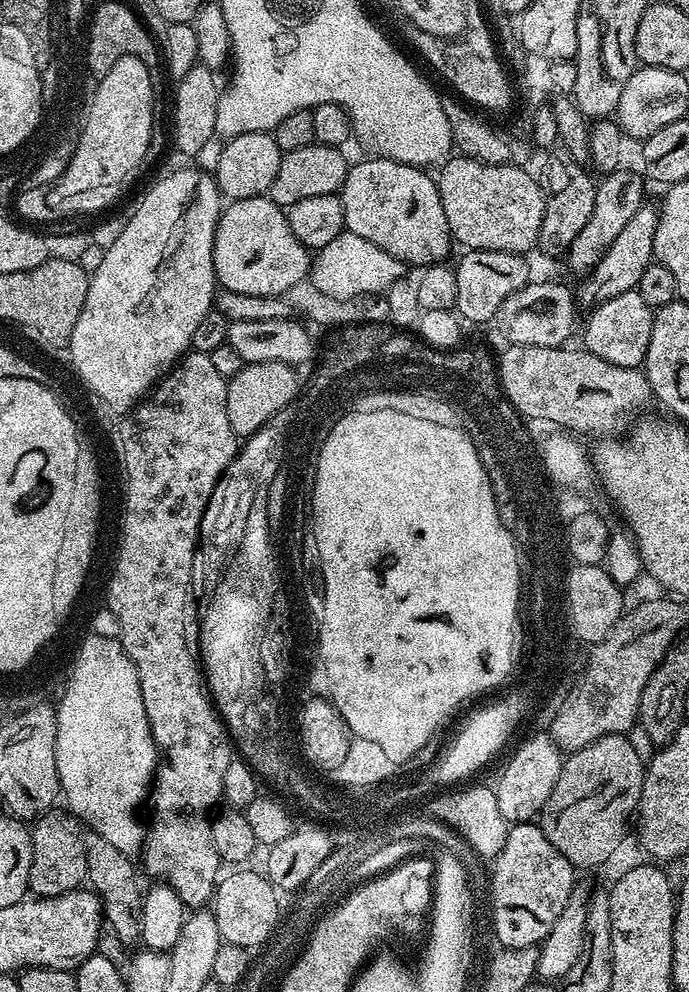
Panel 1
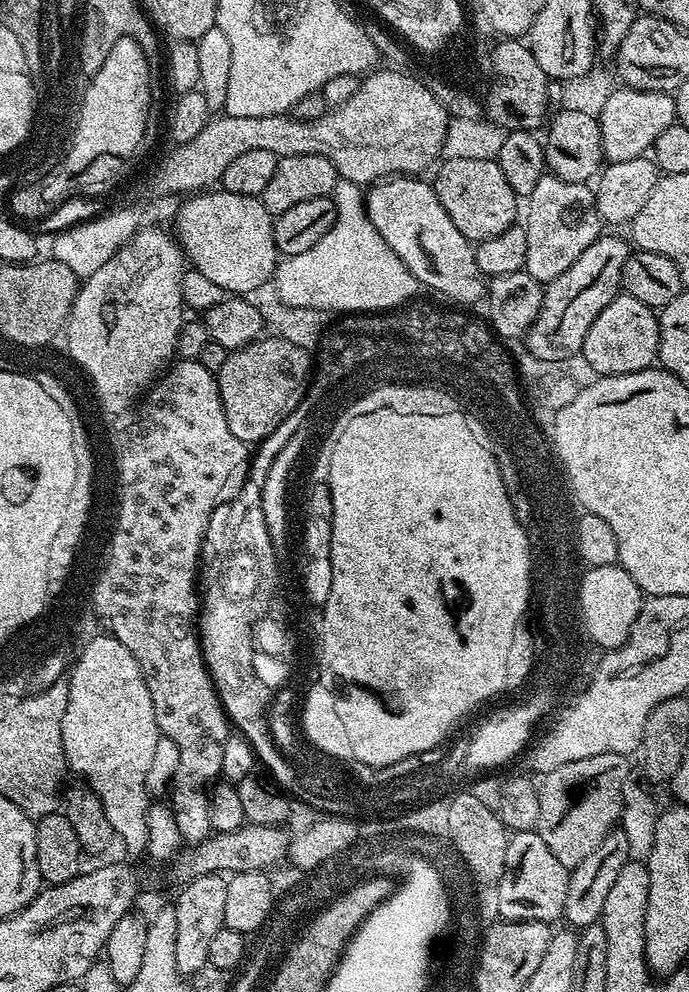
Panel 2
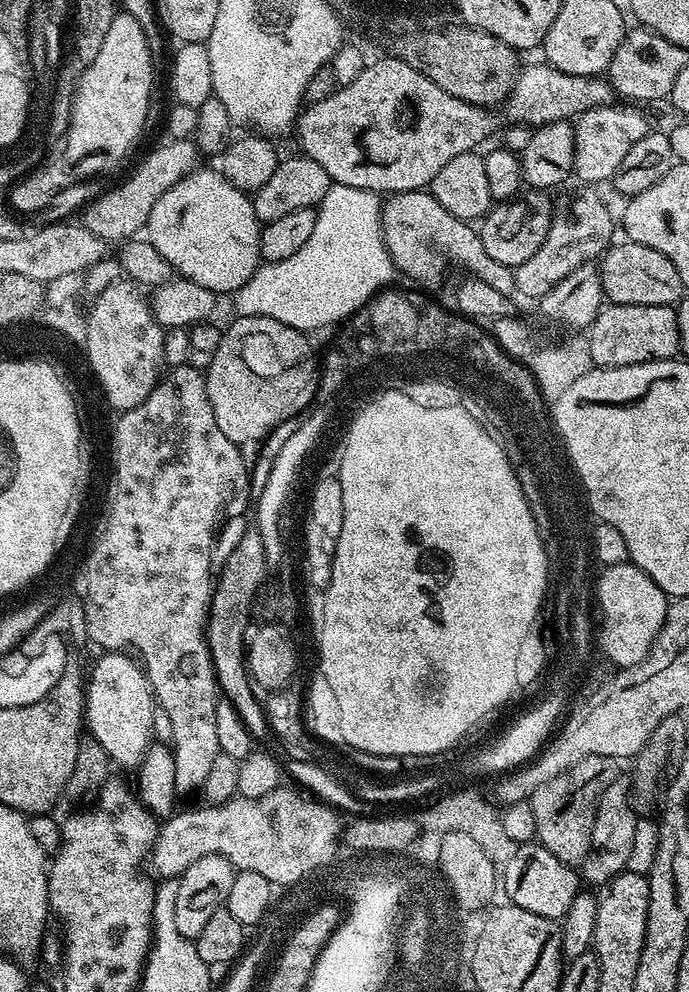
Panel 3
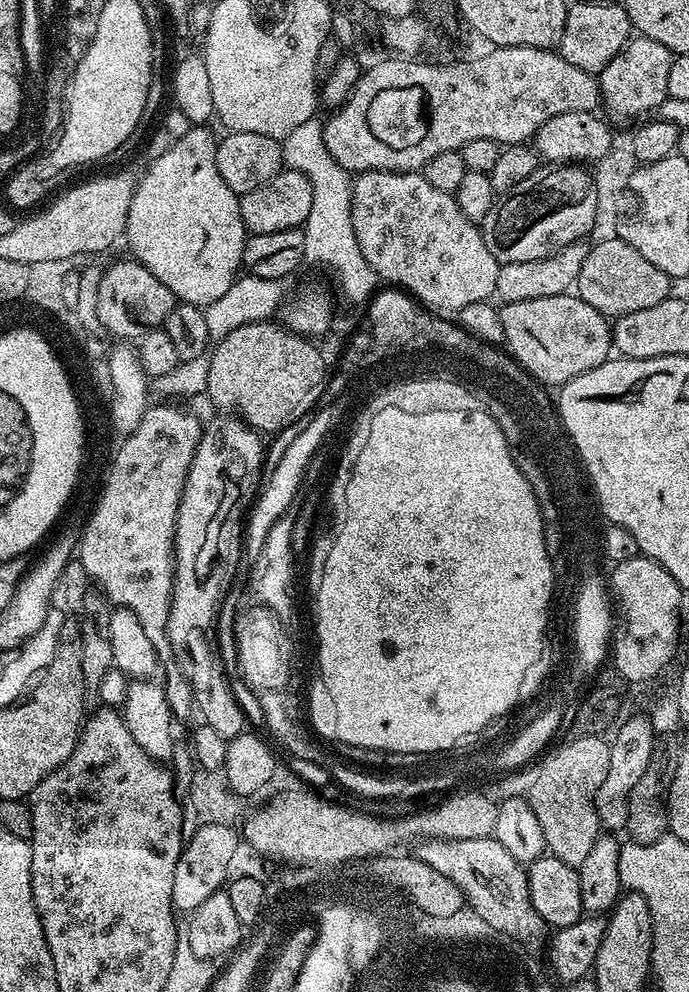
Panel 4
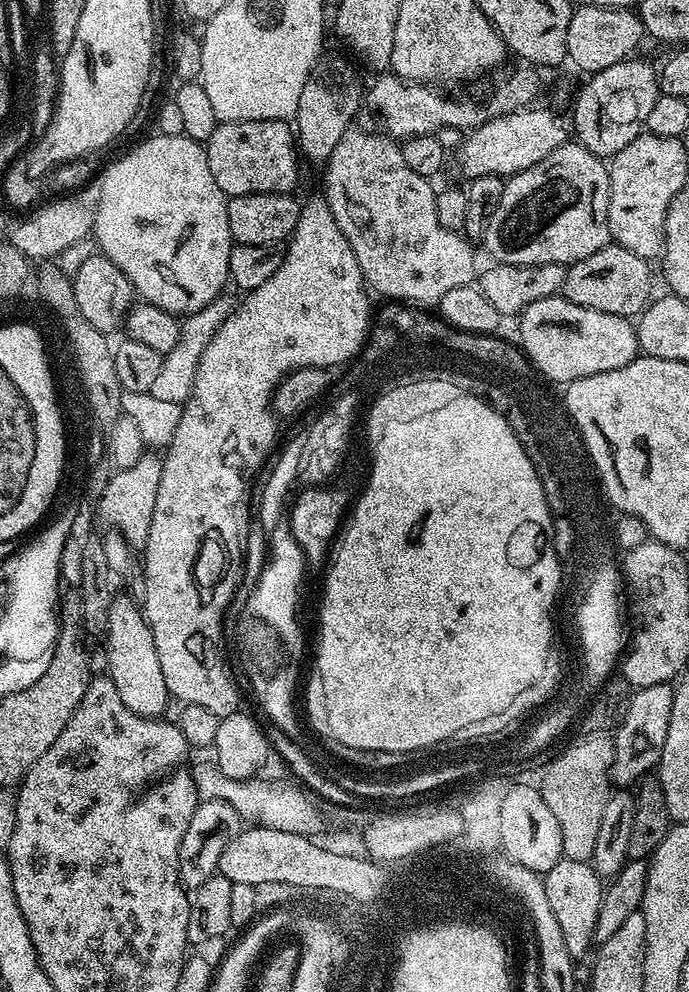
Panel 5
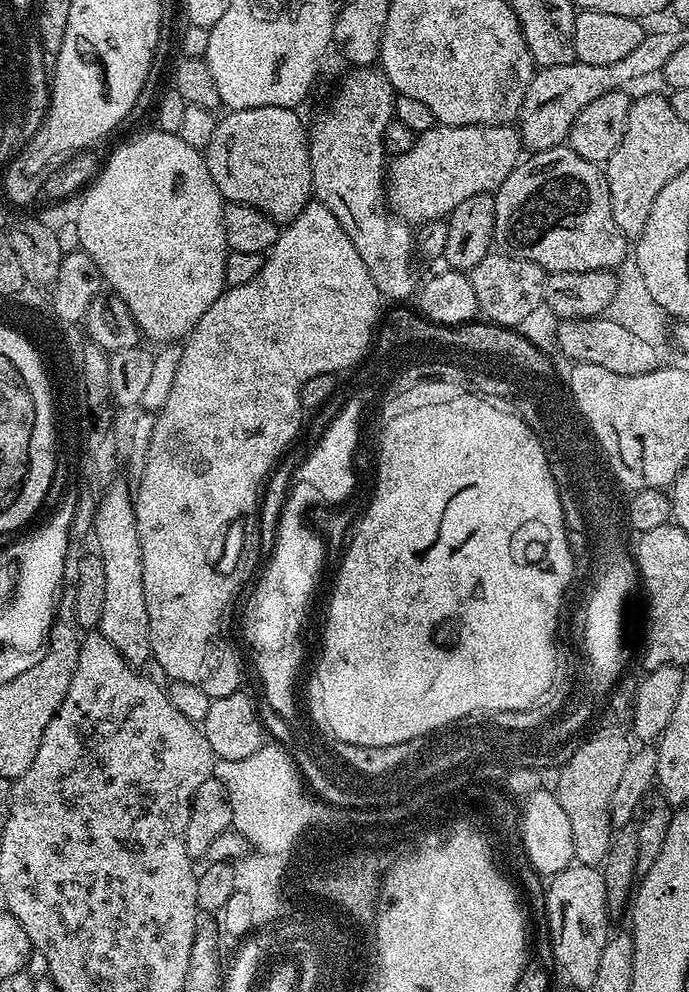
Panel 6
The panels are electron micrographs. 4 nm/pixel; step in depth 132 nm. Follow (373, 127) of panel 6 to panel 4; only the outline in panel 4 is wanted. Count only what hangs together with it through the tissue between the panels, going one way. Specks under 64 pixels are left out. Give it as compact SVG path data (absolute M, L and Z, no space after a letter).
M361 172L351 183L354 238L358 238L362 258L370 262L385 285L403 290L428 311L447 318L460 313L470 302L495 297L500 264L486 250L483 231L458 210L453 193L430 186L420 172Z

